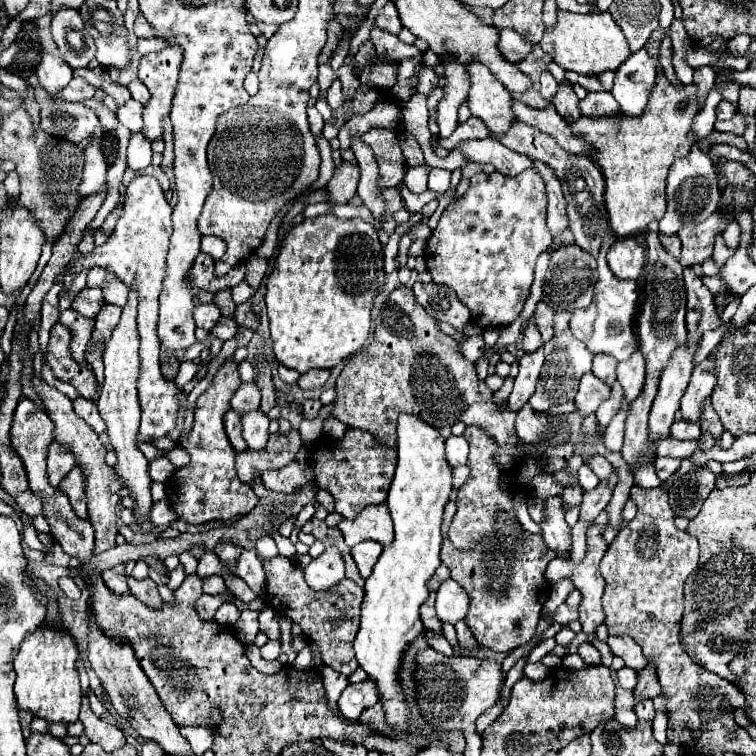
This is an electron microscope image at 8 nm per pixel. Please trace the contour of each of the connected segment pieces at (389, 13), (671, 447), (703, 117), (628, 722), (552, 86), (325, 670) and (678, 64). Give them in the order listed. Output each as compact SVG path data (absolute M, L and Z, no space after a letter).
M387 1L387 5L379 11L375 23L377 23L379 29L383 29L383 31L387 31L387 33L393 33L393 35L397 35L397 33L403 29L403 25L401 25L401 21L399 21L399 13L397 13L393 1Z
M669 437L669 439L661 439L661 441L659 441L659 445L657 445L657 455L659 455L659 457L669 455L669 457L685 459L685 457L691 457L691 455L693 455L695 451L699 451L699 449L701 449L701 445L699 445L697 439L695 439L695 441L677 441L677 439Z
M717 87L711 89L711 93L707 95L707 101L703 105L703 109L697 113L695 121L693 121L693 133L697 135L697 139L707 137L713 131L713 123L715 123L715 109L721 101L721 95L717 91Z
M619 709L619 711L615 713L615 719L617 719L619 725L623 725L625 729L637 725L637 715L635 715L633 709Z
M543 71L541 73L541 95L547 101L551 101L555 93L557 93L557 81L555 81L555 77L549 71Z
M325 665L321 668L321 677L325 693L327 693L327 701L329 701L331 709L335 709L335 713L339 713L339 709L337 709L337 699L339 699L339 695L343 693L343 689L347 687L349 681L347 681L343 675L335 673L334 669Z
M675 59L673 61L673 67L675 67L675 75L679 77L681 83L689 85L693 81L693 67L689 67L683 59Z

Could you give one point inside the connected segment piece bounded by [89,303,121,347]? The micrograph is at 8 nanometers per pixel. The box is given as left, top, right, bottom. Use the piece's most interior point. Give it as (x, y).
(108, 317)

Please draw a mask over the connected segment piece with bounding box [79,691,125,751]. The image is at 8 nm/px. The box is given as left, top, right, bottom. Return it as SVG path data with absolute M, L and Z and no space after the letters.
M83 691L83 699L81 699L81 713L79 713L79 721L85 725L85 735L89 737L91 743L101 745L105 751L115 751L119 747L125 745L125 735L119 727L101 721L89 707L89 697Z

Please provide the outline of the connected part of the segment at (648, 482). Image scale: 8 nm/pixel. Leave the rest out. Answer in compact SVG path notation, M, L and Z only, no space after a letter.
M653 463L641 465L641 467L635 469L635 483L637 483L639 487L647 487L647 489L659 487L659 485L661 485L661 481L659 481L659 477L657 477Z

